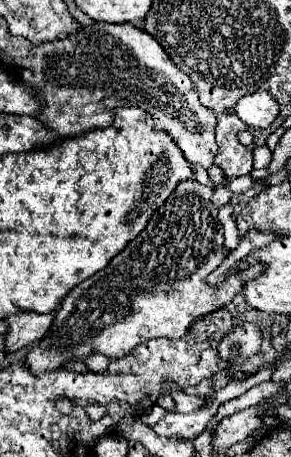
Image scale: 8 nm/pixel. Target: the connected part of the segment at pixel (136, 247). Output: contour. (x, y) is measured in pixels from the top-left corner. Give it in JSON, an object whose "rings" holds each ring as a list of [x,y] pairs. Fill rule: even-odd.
{"rings":[[[185,180],[185,184],[179,184],[177,192],[173,192],[173,196],[165,200],[165,204],[151,216],[145,230],[135,240],[131,240],[125,250],[121,250],[101,272],[97,272],[89,280],[83,280],[65,296],[51,324],[51,330],[27,354],[25,362],[29,364],[29,368],[41,374],[45,370],[61,368],[69,358],[83,360],[91,352],[101,352],[107,358],[121,358],[129,354],[131,348],[149,338],[181,338],[193,324],[193,320],[217,308],[223,308],[247,280],[261,276],[267,266],[263,262],[255,262],[227,276],[221,286],[207,284],[207,276],[229,256],[229,250],[223,244],[223,226],[217,220],[217,206],[211,202],[211,194],[213,188],[207,188],[193,180]]]}

